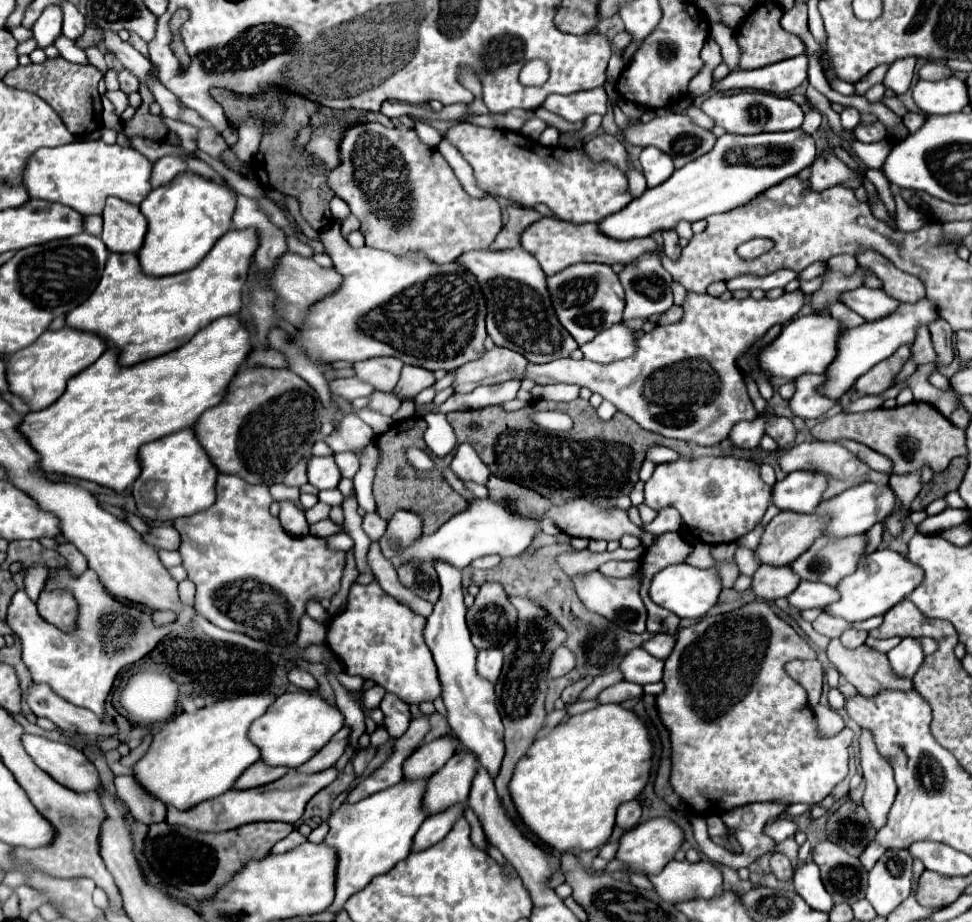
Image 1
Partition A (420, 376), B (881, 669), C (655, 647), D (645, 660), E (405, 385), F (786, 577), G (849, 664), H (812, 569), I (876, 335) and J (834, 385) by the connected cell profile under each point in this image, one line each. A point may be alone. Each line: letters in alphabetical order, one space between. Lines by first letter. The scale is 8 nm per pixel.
A E
B G
C
D
F
H
I J

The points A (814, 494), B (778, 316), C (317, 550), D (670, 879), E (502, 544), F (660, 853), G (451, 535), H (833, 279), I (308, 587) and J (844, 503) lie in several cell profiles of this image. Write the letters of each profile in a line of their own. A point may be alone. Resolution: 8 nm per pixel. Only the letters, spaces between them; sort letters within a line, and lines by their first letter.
A
B
C I
D
E G
F
H
J

